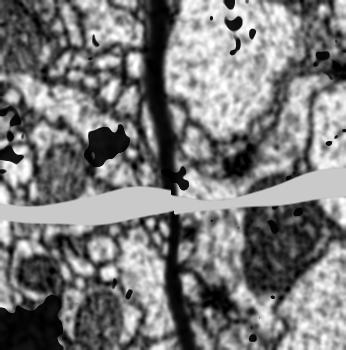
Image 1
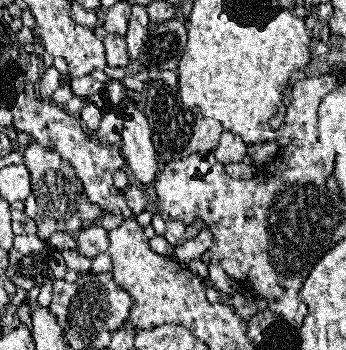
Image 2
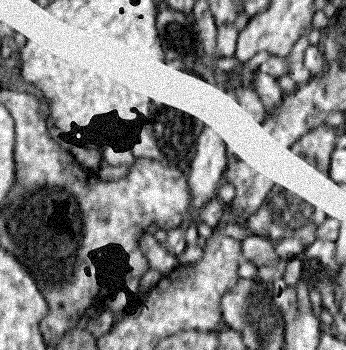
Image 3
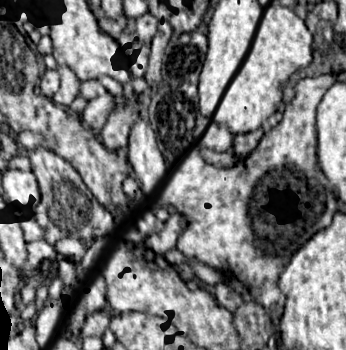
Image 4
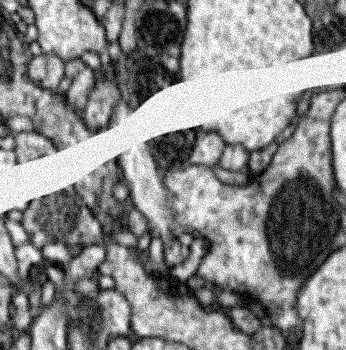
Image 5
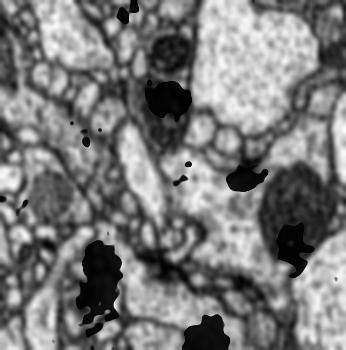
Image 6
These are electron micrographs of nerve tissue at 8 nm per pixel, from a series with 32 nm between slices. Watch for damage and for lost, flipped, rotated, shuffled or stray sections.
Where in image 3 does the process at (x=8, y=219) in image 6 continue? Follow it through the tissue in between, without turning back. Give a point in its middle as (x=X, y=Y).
(x=327, y=230)

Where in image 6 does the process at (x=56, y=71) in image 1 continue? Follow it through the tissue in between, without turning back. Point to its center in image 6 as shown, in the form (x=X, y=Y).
(x=41, y=75)

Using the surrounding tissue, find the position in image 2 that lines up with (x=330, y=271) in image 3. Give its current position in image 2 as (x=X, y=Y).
(x=19, y=264)

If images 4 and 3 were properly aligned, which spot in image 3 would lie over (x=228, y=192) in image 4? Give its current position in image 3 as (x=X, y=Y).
(x=102, y=205)

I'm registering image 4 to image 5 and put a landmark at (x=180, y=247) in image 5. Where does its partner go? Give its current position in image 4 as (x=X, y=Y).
(x=154, y=219)

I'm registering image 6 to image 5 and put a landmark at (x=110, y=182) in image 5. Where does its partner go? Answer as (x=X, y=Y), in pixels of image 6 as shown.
(x=103, y=166)

